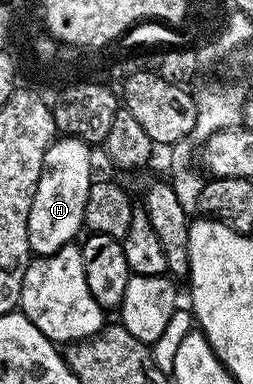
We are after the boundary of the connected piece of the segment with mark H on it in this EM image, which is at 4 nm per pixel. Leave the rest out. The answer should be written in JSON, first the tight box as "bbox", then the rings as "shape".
{"bbox":[28,135,94,257],"shape":[[[61,135],[52,141],[42,162],[42,174],[34,198],[30,202],[28,219],[28,250],[33,257],[49,256],[62,246],[73,243],[84,228],[86,198],[94,179],[92,152],[85,140]]]}

